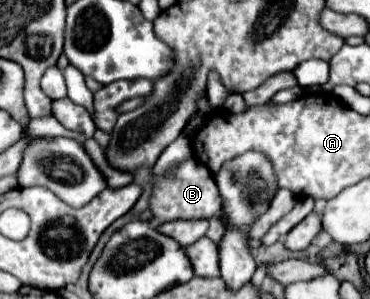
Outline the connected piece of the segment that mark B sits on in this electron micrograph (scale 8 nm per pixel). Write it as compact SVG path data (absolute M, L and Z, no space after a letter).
M187 159L175 169L175 175L169 177L155 177L155 191L151 197L151 209L155 219L159 221L173 221L173 219L211 219L221 215L221 199L215 187L211 171L203 167L199 159Z

